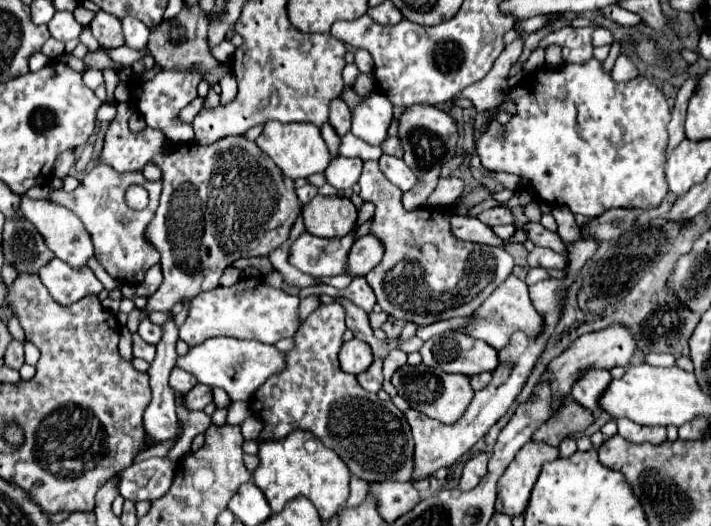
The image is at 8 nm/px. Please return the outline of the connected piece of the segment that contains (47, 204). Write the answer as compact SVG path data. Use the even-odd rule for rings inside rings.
M22 195L22 205L20 207L22 207L24 217L36 225L36 229L42 233L46 245L52 249L52 253L58 259L62 259L70 267L84 267L84 265L88 265L88 259L94 255L92 241L90 241L88 231L80 223L80 219L72 211L68 211L66 207L60 207L60 203L52 203L48 199L34 201L34 199L28 199L26 195Z

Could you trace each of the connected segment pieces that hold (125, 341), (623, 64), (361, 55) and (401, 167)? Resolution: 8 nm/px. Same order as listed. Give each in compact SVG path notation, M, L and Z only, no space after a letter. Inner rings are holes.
M126 327L120 331L118 351L120 351L122 359L132 359L132 335L130 335L130 331Z
M618 57L616 59L616 65L614 65L614 69L612 69L612 79L614 81L630 81L630 79L634 79L638 75L638 71L636 71L636 67L634 67L634 63L632 61L628 61L626 57Z
M356 51L356 61L354 61L356 65L358 65L358 69L362 71L362 73L372 73L374 71L374 63L372 63L372 55L368 55L368 51Z
M382 155L380 157L380 169L382 173L396 185L400 187L402 193L410 191L416 183L418 183L418 177L414 175L414 171L398 157L392 157L392 155Z

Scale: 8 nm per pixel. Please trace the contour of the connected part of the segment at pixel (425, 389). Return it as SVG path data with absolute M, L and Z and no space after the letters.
M420 363L418 367L412 365L404 365L400 367L394 377L392 377L394 387L398 389L398 395L404 397L412 409L426 413L432 419L438 419L446 425L452 425L460 419L460 415L464 415L464 411L468 409L468 403L472 401L474 389L470 385L470 377L468 375L454 375L454 373L444 373L440 369L432 369L426 367L424 363Z

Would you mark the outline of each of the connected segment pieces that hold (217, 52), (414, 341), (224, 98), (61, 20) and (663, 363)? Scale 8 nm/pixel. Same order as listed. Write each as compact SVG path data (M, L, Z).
M224 43L212 47L212 55L214 55L218 61L222 61L222 63L228 63L228 59L232 57L232 53L234 53L234 47L224 45Z
M416 336L408 340L402 340L398 337L397 341L398 344L400 345L399 348L407 354L413 352L419 352L424 343L420 338Z
M228 73L219 84L222 90L220 94L220 104L229 104L235 99L238 92L237 81L234 75Z
M58 11L52 21L48 23L50 35L58 41L66 41L66 39L78 39L82 33L82 25L74 19L72 13L68 11Z
M650 353L650 355L646 355L646 363L656 365L656 367L672 367L672 365L676 365L676 357L668 355L668 353Z

